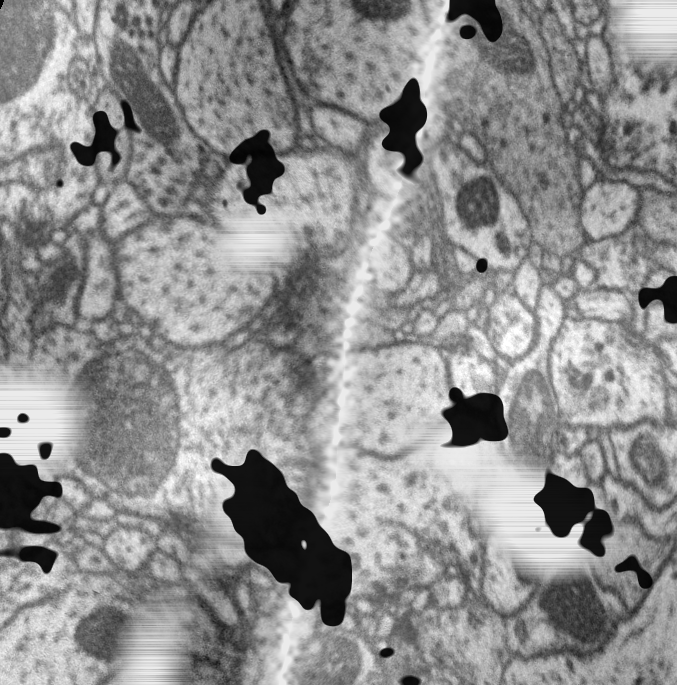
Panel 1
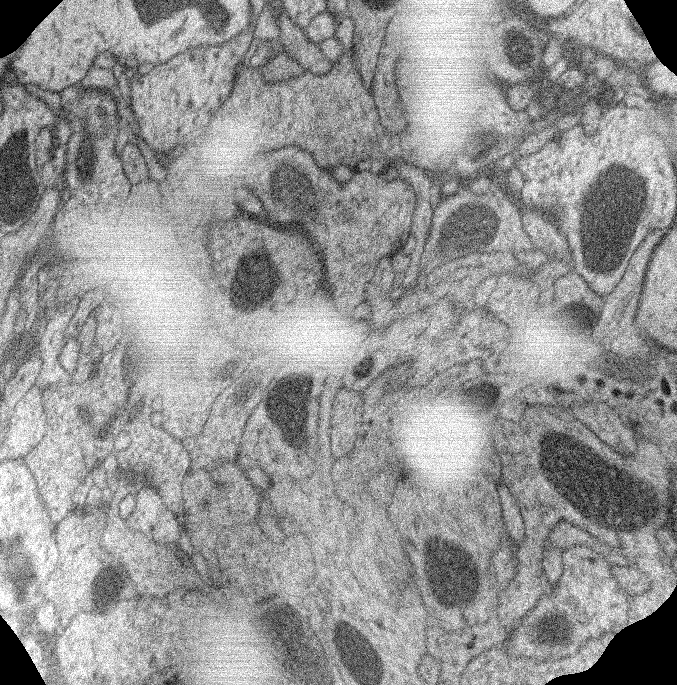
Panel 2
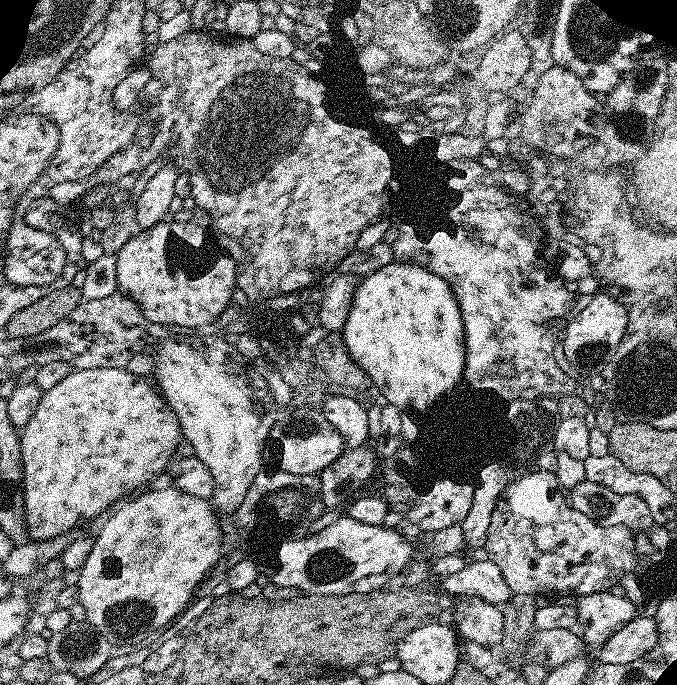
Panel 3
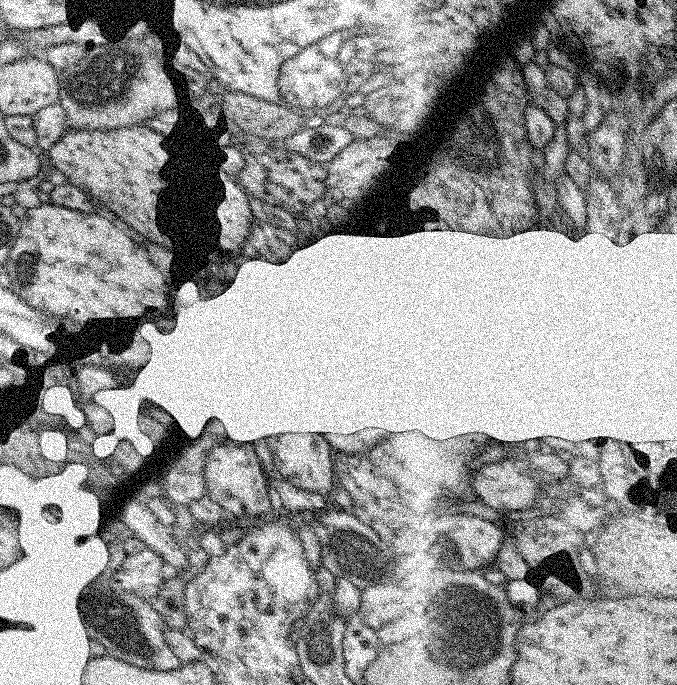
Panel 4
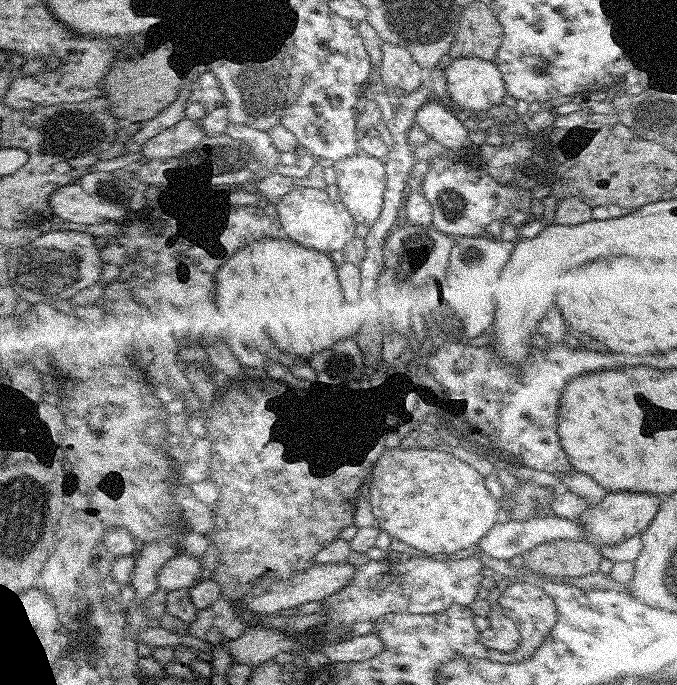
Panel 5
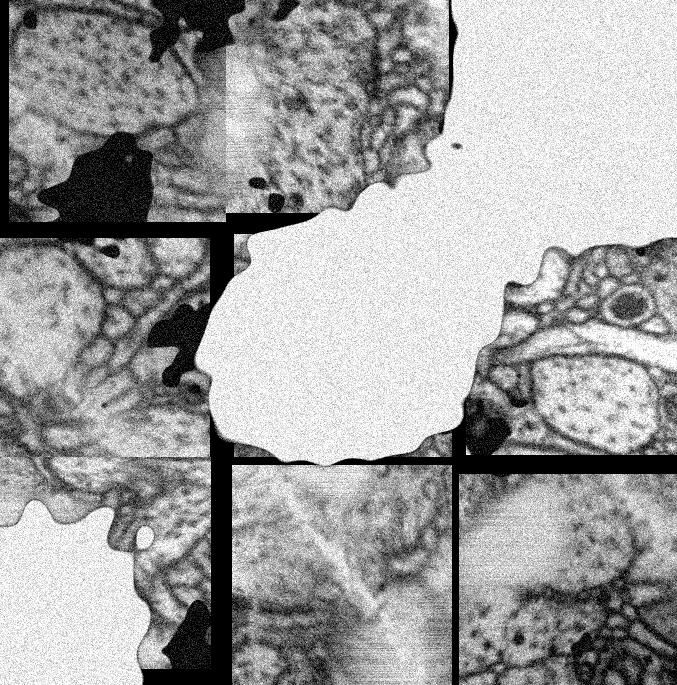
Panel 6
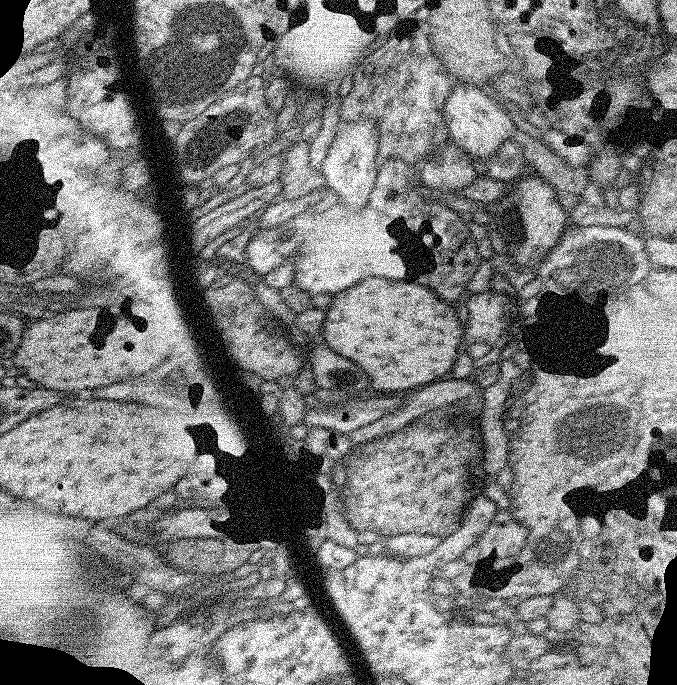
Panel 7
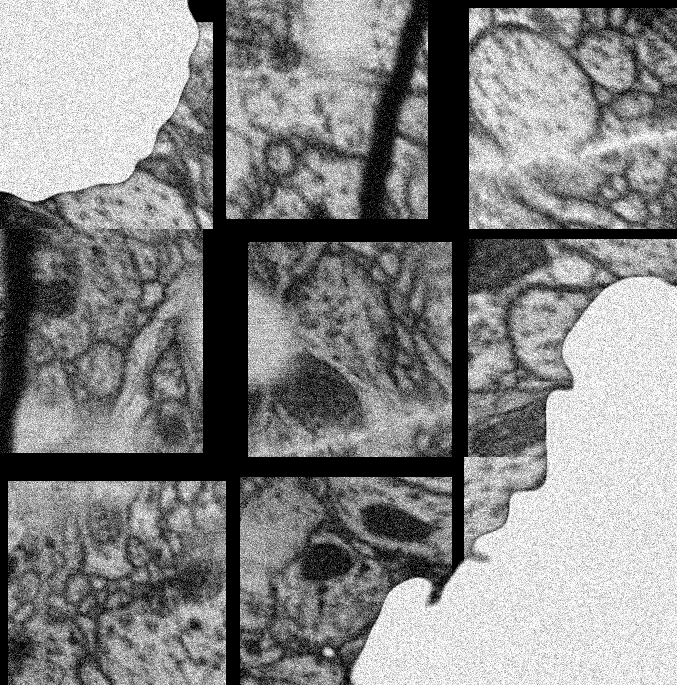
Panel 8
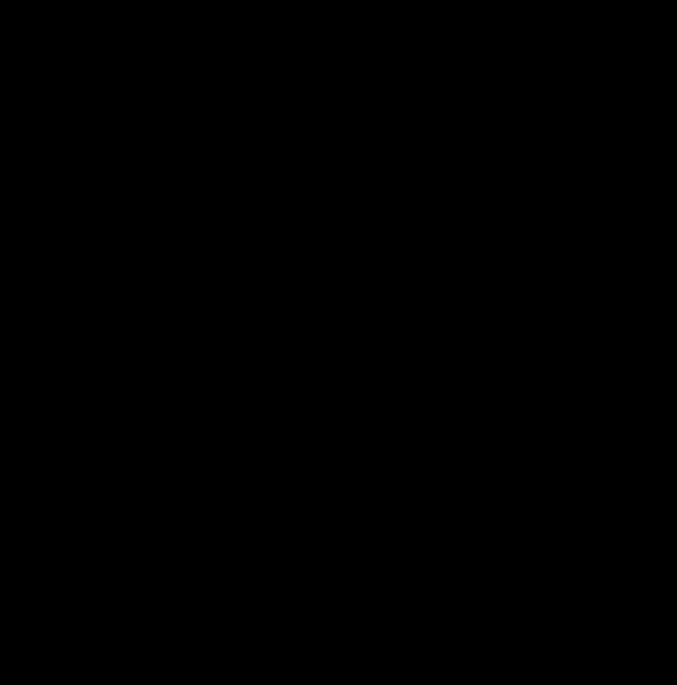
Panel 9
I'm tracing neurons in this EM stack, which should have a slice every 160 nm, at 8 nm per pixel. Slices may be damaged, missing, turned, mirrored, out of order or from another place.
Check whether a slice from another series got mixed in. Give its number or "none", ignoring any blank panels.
2

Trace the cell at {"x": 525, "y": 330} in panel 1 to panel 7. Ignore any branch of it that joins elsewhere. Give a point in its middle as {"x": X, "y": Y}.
{"x": 267, "y": 248}

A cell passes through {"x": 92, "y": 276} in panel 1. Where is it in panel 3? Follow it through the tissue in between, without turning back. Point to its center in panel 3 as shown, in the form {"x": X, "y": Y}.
{"x": 156, "y": 197}

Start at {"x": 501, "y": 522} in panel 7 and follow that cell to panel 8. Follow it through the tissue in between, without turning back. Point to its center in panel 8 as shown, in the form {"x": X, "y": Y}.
{"x": 146, "y": 519}

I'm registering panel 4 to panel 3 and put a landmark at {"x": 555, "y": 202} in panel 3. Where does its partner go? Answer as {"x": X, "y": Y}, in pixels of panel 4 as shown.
{"x": 557, "y": 465}

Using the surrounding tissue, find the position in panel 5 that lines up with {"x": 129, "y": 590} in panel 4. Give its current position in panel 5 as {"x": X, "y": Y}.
{"x": 411, "y": 37}

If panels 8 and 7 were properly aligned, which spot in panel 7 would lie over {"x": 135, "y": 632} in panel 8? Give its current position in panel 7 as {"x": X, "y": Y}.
{"x": 480, "y": 645}

